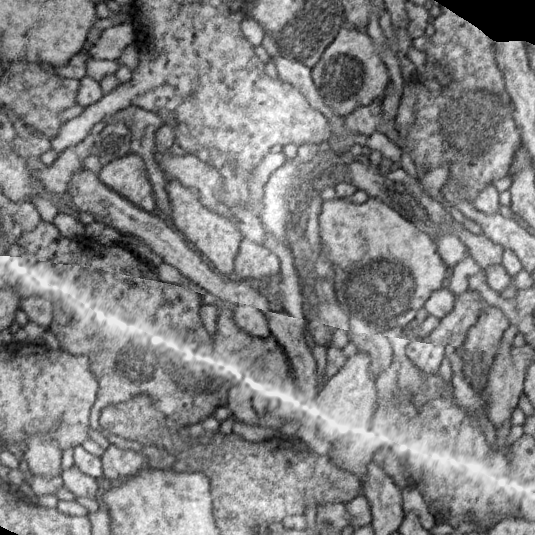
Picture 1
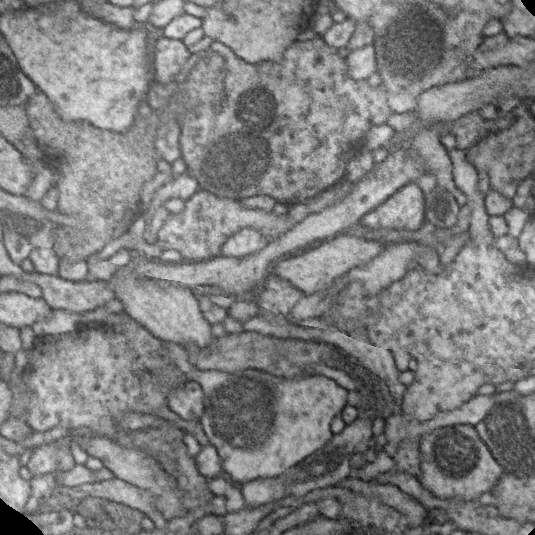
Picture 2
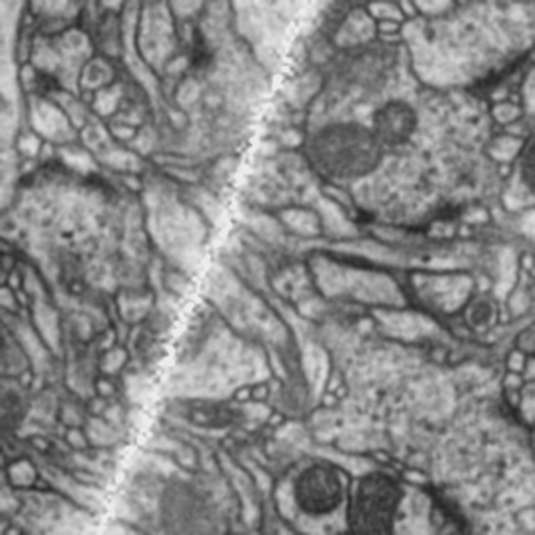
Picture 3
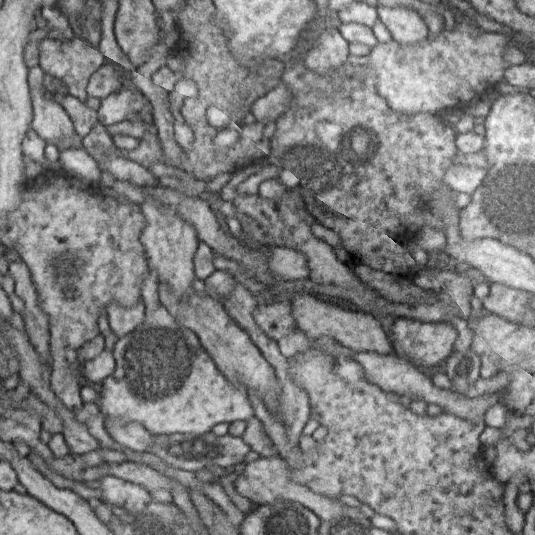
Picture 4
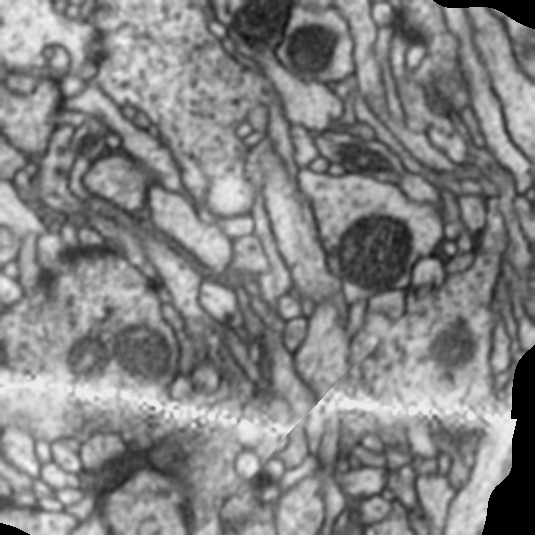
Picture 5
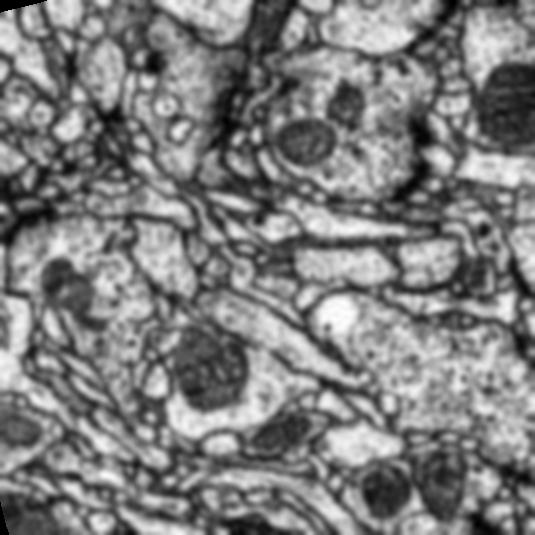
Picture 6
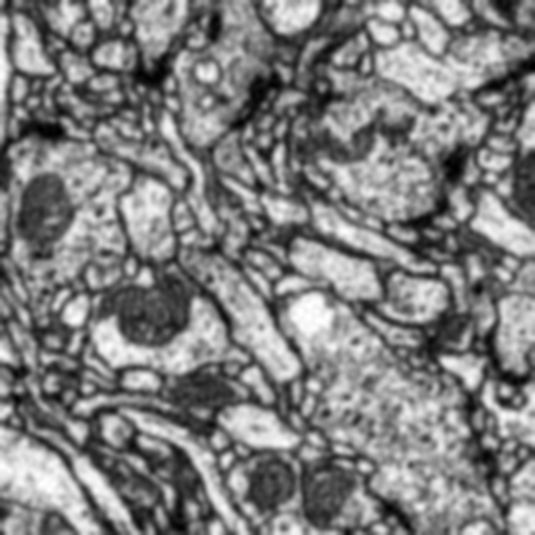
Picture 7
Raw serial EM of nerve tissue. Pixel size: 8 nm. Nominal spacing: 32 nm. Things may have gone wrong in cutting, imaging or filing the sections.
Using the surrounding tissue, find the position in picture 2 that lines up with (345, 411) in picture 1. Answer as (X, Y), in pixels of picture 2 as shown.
(163, 306)

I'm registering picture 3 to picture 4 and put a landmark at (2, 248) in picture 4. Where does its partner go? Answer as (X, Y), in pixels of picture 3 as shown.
(6, 247)

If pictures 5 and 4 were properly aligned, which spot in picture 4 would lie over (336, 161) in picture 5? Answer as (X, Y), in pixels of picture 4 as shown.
(223, 436)

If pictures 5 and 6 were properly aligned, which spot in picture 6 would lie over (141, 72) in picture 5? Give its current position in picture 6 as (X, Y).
(479, 359)

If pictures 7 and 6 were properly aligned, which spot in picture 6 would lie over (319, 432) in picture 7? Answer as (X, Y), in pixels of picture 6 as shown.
(412, 427)

